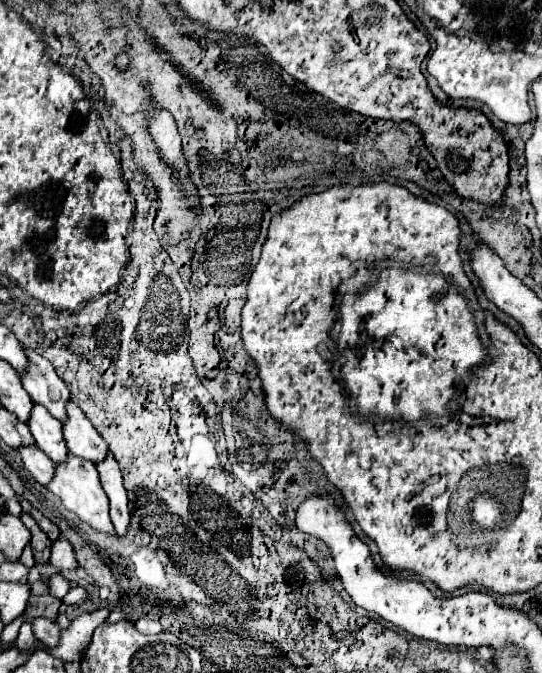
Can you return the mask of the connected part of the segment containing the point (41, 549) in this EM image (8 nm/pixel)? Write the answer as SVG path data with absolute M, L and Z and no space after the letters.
M22 512L22 522L24 522L24 526L32 532L32 540L30 540L30 544L32 544L32 552L34 552L36 562L38 562L38 564L48 562L48 558L50 558L50 544L52 544L50 538L38 528L38 524L30 518L30 514Z

